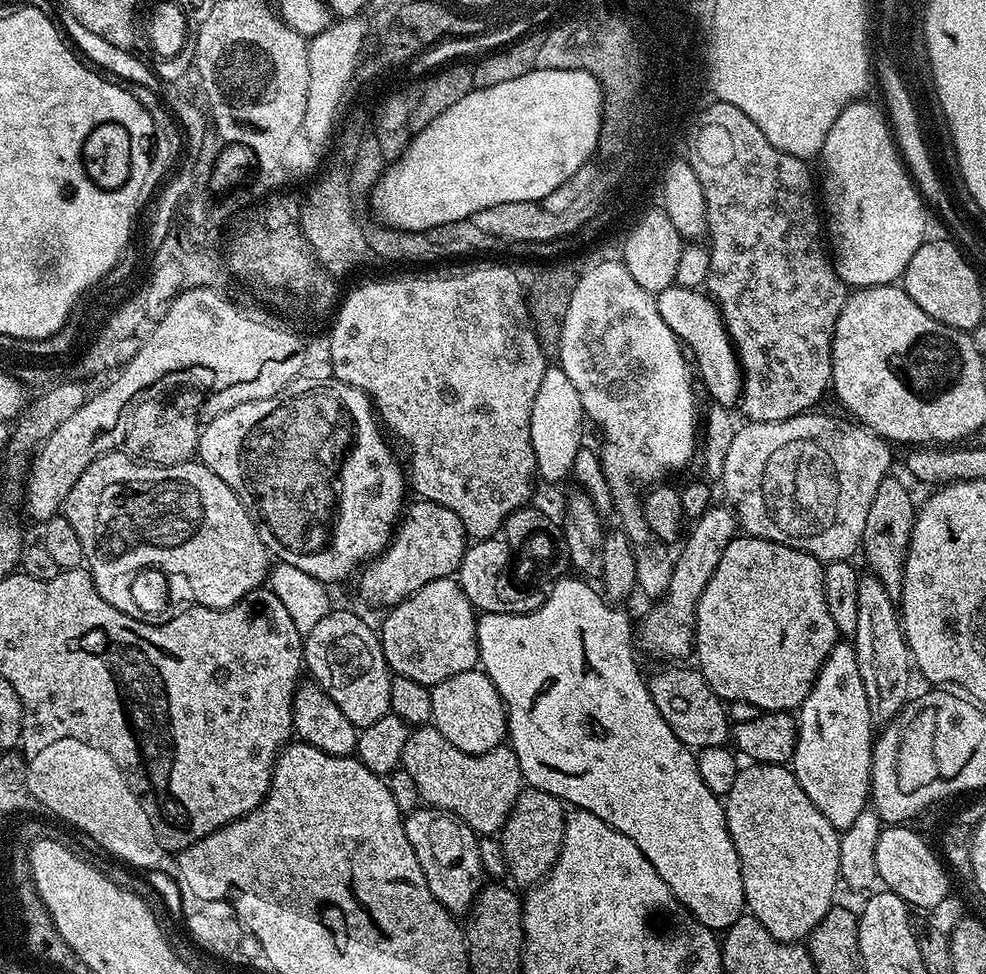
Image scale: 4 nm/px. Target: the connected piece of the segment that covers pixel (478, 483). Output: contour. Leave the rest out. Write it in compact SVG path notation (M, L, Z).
M507 263L484 264L461 276L404 276L401 280L372 280L369 284L360 284L344 301L339 301L334 312L336 321L332 324L332 337L328 340L328 356L332 359L331 375L370 396L381 425L393 437L396 435L406 447L412 448L408 464L406 460L406 476L411 491L413 488L421 500L438 502L438 506L454 510L454 514L462 518L462 526L473 541L493 539L503 529L505 518L531 501L528 499L532 496L532 483L538 480L534 446L530 442L530 410L542 382L546 353L540 348L536 329L528 314L525 285L520 285L523 284L521 277L510 274L508 267Z

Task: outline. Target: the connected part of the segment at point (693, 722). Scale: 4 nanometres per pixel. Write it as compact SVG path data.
M670 664L662 668L652 676L649 675L648 689L655 705L658 706L659 713L666 720L666 724L670 726L670 730L677 735L678 740L693 750L709 748L710 746L725 745L731 737L732 724L727 713L725 703L720 700L709 684L695 667L684 668L682 664Z

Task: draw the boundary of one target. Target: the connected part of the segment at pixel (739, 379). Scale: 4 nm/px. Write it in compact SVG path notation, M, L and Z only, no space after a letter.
M677 286L655 293L655 297L658 302L658 314L662 314L666 326L674 330L674 334L690 351L699 383L700 380L704 383L705 390L716 399L713 401L717 405L731 405L731 400L733 403L734 398L739 397L744 391L744 374L740 367L740 357L736 354L736 347L732 345L728 328L724 325L724 315L720 313L716 301L707 291L700 288Z

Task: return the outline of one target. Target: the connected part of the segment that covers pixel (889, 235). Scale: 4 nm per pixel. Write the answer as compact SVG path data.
M864 98L857 99L840 112L834 126L830 126L830 134L826 134L826 142L819 154L819 159L824 160L822 208L826 213L827 235L828 232L832 235L830 252L836 272L852 290L896 284L903 277L910 258L914 258L921 244L925 243L924 231L928 228L928 220L924 217L926 205L900 159L888 121L877 105L875 108L866 101Z

